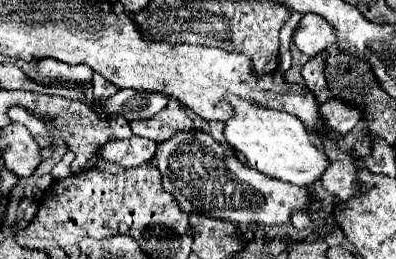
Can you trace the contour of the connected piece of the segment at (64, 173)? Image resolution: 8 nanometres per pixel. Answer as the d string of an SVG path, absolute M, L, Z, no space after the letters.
M69 151L65 157L63 157L63 161L60 161L58 164L54 166L54 168L51 171L51 175L55 179L63 179L65 177L68 177L69 175L72 175L70 165L71 161L75 159L75 155Z

